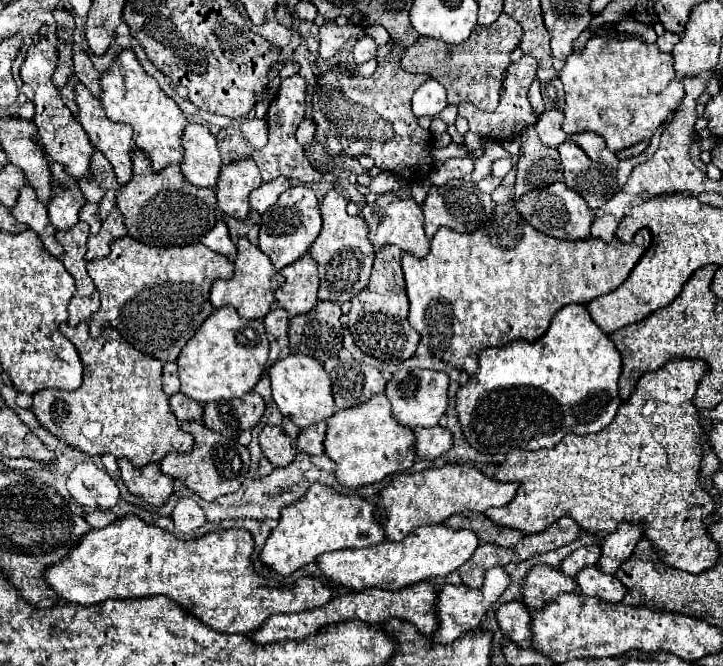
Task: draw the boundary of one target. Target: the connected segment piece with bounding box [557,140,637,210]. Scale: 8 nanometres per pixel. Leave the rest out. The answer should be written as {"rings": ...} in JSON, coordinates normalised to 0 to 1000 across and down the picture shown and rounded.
{"rings":[[[781,210],[770,225],[773,225],[773,234],[776,234],[781,276],[790,285],[795,285],[801,294],[806,294],[809,303],[815,306],[815,312],[820,312],[820,315],[831,312],[837,303],[842,303],[862,282],[862,276],[867,273],[876,249],[881,246],[881,237],[867,237],[867,240],[859,240],[853,252],[837,252],[834,246],[815,240],[815,234],[790,210]]]}

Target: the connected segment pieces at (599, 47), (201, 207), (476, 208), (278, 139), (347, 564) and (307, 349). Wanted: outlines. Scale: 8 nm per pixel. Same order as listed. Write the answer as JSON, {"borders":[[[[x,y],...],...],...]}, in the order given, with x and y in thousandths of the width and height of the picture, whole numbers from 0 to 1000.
{"borders":[[[[820,54],[804,75],[781,90],[781,99],[773,111],[781,135],[781,183],[779,198],[784,204],[801,198],[823,198],[837,207],[845,228],[870,222],[887,210],[900,210],[906,195],[939,162],[945,150],[945,123],[936,117],[931,102],[928,81],[920,81],[909,66],[895,66],[884,54],[873,57],[845,57],[845,54]]],[[[195,225],[184,228],[181,243],[184,243],[184,264],[176,276],[167,279],[162,291],[162,312],[170,321],[170,333],[181,357],[206,369],[256,369],[256,366],[272,366],[297,339],[300,300],[295,282],[275,282],[261,276],[250,261],[248,246],[237,246],[220,258],[212,258],[212,252],[206,249],[206,237]]],[[[624,270],[613,279],[599,279],[582,312],[585,312],[585,321],[588,321],[588,351],[591,351],[591,357],[599,357],[604,342],[610,342],[610,339],[618,339],[629,348],[654,348],[665,336],[671,336],[674,327],[682,324],[679,294],[668,291],[651,273],[643,273],[643,270]]],[[[405,111],[402,117],[394,117],[389,123],[389,129],[383,135],[383,147],[378,147],[378,153],[372,156],[372,168],[367,177],[369,189],[372,189],[372,213],[367,222],[361,222],[350,231],[350,240],[361,258],[364,273],[394,264],[394,267],[425,276],[425,273],[436,273],[444,267],[427,246],[427,240],[422,237],[419,219],[414,219],[414,213],[408,207],[408,195],[411,195],[414,183],[419,180],[419,171],[422,171],[422,117],[414,111]]],[[[593,787],[580,790],[555,814],[527,814],[510,823],[494,826],[466,826],[455,832],[444,832],[436,847],[447,865],[458,874],[483,883],[483,886],[505,886],[505,883],[527,883],[527,886],[555,886],[560,880],[588,874],[604,865],[618,865],[643,847],[663,811],[651,796],[624,796],[613,787]]],[[[438,453],[433,465],[405,474],[400,483],[400,529],[405,532],[422,532],[444,547],[455,538],[466,535],[474,523],[474,502],[472,502],[472,462],[463,453]]]]}

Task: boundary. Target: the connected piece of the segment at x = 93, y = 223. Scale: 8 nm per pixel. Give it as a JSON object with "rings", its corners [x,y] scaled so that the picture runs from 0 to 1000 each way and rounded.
{"rings":[[[118,306],[118,309],[109,315],[109,327],[126,339],[126,351],[134,351],[134,348],[137,348],[137,342],[140,342],[137,306]]]}

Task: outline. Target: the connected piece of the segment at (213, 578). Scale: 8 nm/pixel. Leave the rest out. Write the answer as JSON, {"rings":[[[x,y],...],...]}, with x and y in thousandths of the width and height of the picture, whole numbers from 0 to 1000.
{"rings":[[[178,772],[140,796],[123,796],[120,805],[112,805],[112,817],[107,817],[107,823],[101,823],[90,841],[62,856],[62,874],[79,886],[79,895],[112,910],[131,910],[151,898],[201,898],[225,892],[297,949],[314,952],[344,952],[353,949],[375,922],[422,919],[458,901],[458,880],[450,880],[441,868],[430,865],[419,865],[402,880],[372,880],[375,874],[353,862],[347,853],[347,829],[350,805],[339,793],[300,796],[272,811],[245,811],[234,799]]]}

